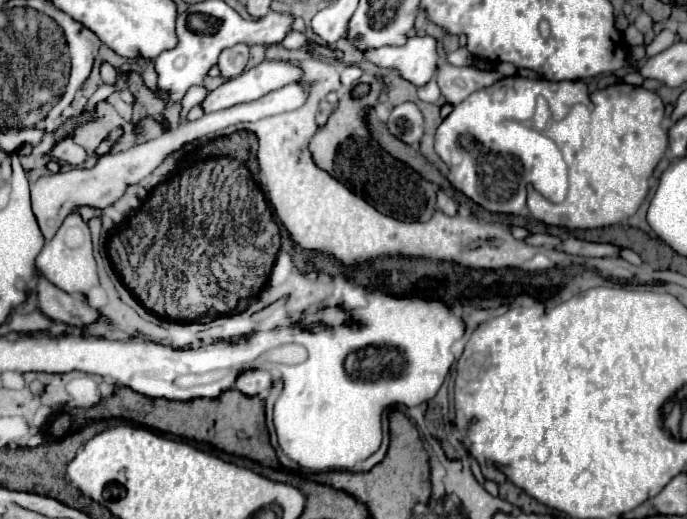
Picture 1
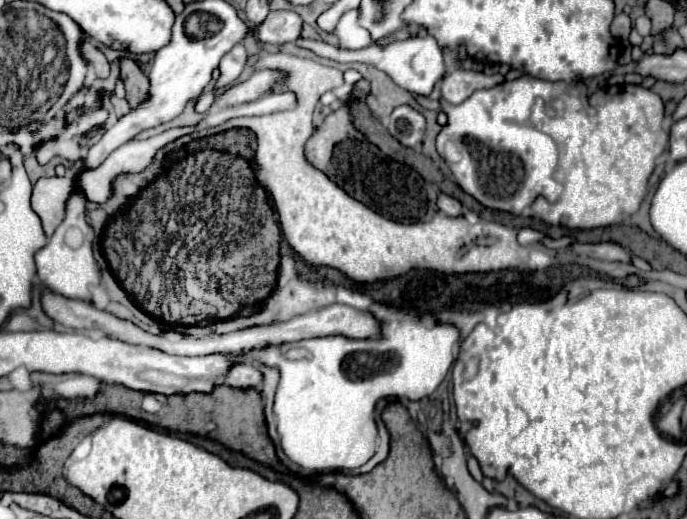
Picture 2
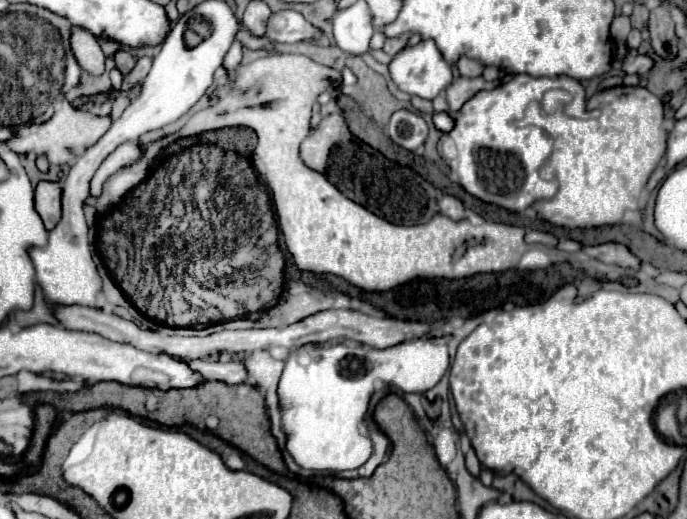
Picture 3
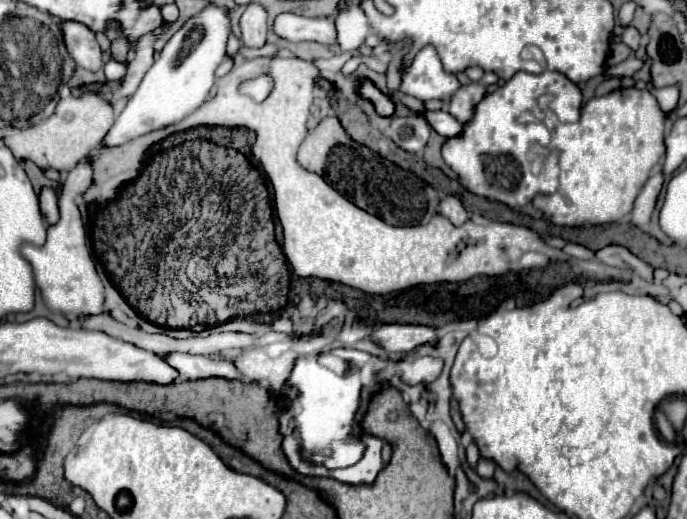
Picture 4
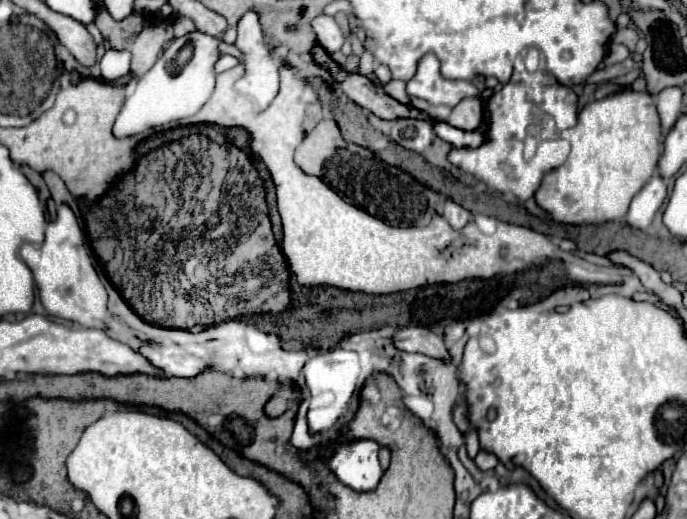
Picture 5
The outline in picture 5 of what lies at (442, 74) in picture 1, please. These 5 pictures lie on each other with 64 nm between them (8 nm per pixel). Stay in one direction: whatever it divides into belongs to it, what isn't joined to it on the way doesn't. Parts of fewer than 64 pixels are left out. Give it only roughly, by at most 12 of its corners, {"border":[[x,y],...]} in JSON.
{"border":[[464,98],[452,108],[450,124],[476,130],[482,122],[480,98]]}

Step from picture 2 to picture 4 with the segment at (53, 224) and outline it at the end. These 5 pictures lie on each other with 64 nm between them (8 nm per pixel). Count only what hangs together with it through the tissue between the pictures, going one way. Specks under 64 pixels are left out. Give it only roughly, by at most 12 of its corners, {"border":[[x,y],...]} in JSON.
{"border":[[42,188],[38,200],[44,222],[58,222],[58,192]]}

